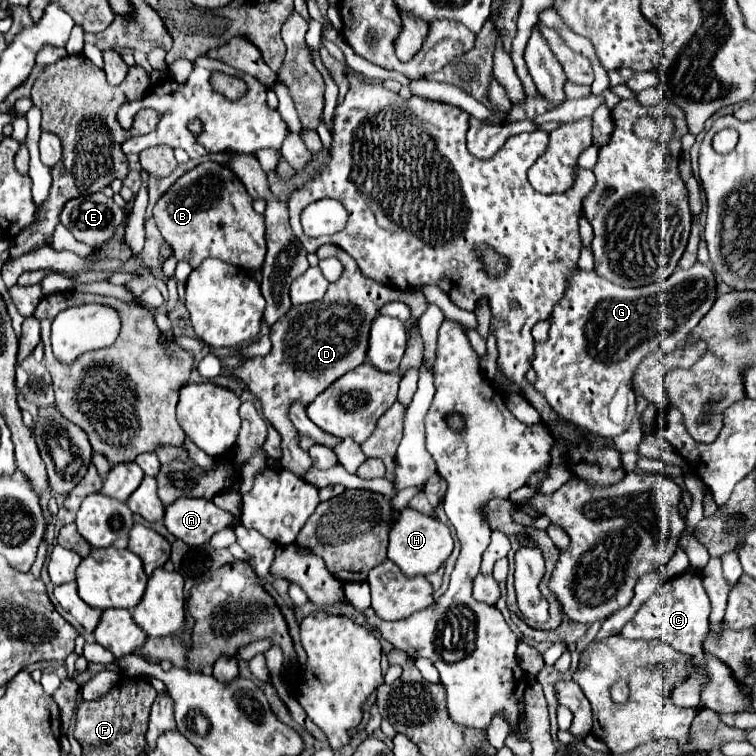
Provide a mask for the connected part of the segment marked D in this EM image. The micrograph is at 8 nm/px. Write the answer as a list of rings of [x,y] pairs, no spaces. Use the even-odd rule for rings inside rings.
[[[336,251],[338,261],[344,271],[338,281],[330,283],[324,299],[300,307],[290,307],[288,315],[280,317],[270,327],[272,351],[266,357],[250,357],[232,369],[232,375],[242,381],[250,393],[262,403],[264,417],[274,425],[274,429],[282,435],[282,459],[280,465],[290,469],[298,477],[302,477],[312,459],[308,451],[300,449],[300,439],[296,427],[288,419],[288,407],[292,403],[304,403],[308,407],[312,399],[330,387],[332,381],[356,369],[366,361],[368,353],[368,331],[372,319],[378,315],[380,307],[388,301],[404,301],[412,309],[412,317],[420,317],[426,309],[426,299],[420,291],[398,291],[382,283],[374,283],[374,279],[366,279],[358,269],[356,261],[344,251]]]

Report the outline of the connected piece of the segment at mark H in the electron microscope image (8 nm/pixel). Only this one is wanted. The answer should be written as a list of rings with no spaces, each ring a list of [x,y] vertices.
[[[404,509],[390,529],[388,559],[394,561],[406,577],[430,575],[438,571],[444,565],[444,561],[450,557],[452,549],[454,549],[454,541],[450,537],[448,527],[416,509]]]

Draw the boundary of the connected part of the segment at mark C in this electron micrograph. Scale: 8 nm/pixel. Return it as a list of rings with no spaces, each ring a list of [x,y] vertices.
[[[696,571],[682,573],[678,577],[668,579],[662,587],[658,587],[656,593],[642,603],[634,619],[622,627],[620,635],[628,639],[644,639],[644,641],[662,639],[662,643],[668,643],[680,653],[692,657],[704,655],[704,639],[708,637],[710,631],[710,621],[708,621],[710,609],[712,607],[702,583],[702,575]]]

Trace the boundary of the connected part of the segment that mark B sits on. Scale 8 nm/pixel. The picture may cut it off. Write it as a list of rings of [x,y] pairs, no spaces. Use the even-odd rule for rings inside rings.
[[[204,161],[192,171],[184,173],[154,205],[154,221],[172,247],[172,255],[178,261],[186,261],[192,267],[198,267],[204,259],[216,257],[240,269],[260,269],[264,255],[266,255],[266,241],[264,241],[264,215],[258,215],[252,209],[252,197],[248,195],[246,187],[228,171],[224,165],[214,161]]]

